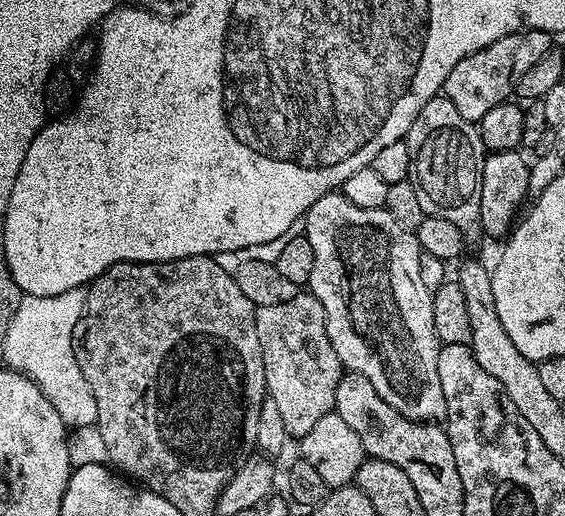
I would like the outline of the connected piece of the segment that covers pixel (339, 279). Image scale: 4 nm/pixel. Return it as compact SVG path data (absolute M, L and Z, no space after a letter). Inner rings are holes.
M340 191L328 192L305 211L303 235L315 250L315 266L307 288L325 311L327 338L350 372L363 374L371 386L399 414L412 420L441 422L445 418L443 386L439 383L439 350L441 341L435 334L435 310L433 293L423 286L419 275L421 247L416 235L409 232L387 209L366 210L347 202Z

